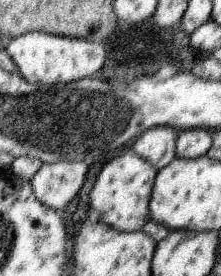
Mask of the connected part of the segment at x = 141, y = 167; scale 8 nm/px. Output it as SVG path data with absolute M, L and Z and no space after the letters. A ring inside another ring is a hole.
M131 147L124 155L107 162L100 170L94 189L90 193L90 206L99 214L99 221L117 231L134 232L142 230L149 219L149 205L157 169L146 159L134 153Z

